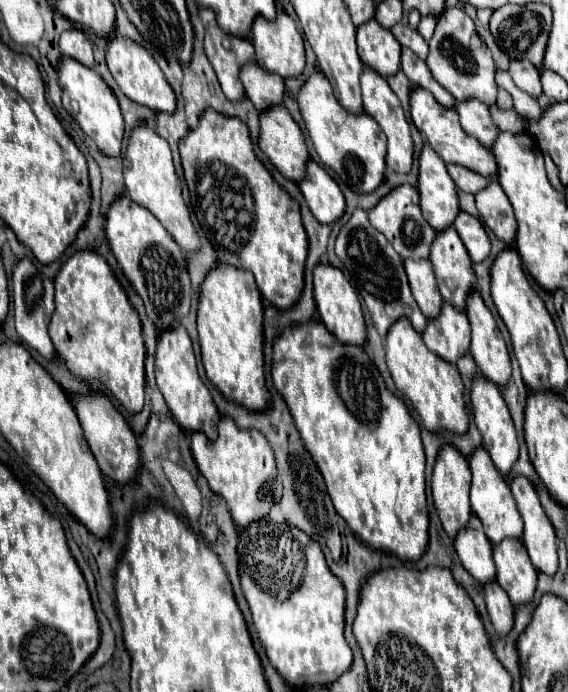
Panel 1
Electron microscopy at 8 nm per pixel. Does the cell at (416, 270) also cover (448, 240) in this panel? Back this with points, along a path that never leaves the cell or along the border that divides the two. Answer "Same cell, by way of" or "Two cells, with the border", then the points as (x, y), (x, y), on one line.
Two cells, with the border (429, 260), (433, 264), (433, 269), (437, 278), (437, 283), (441, 292), (441, 297), (443, 298), (444, 302)

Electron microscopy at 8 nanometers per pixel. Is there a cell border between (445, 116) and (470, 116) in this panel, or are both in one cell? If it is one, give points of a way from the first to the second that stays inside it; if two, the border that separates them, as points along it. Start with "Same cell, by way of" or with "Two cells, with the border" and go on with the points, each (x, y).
Two cells, with the border (455, 108), (459, 114), (463, 129), (473, 137), (476, 137), (487, 149), (492, 150)

